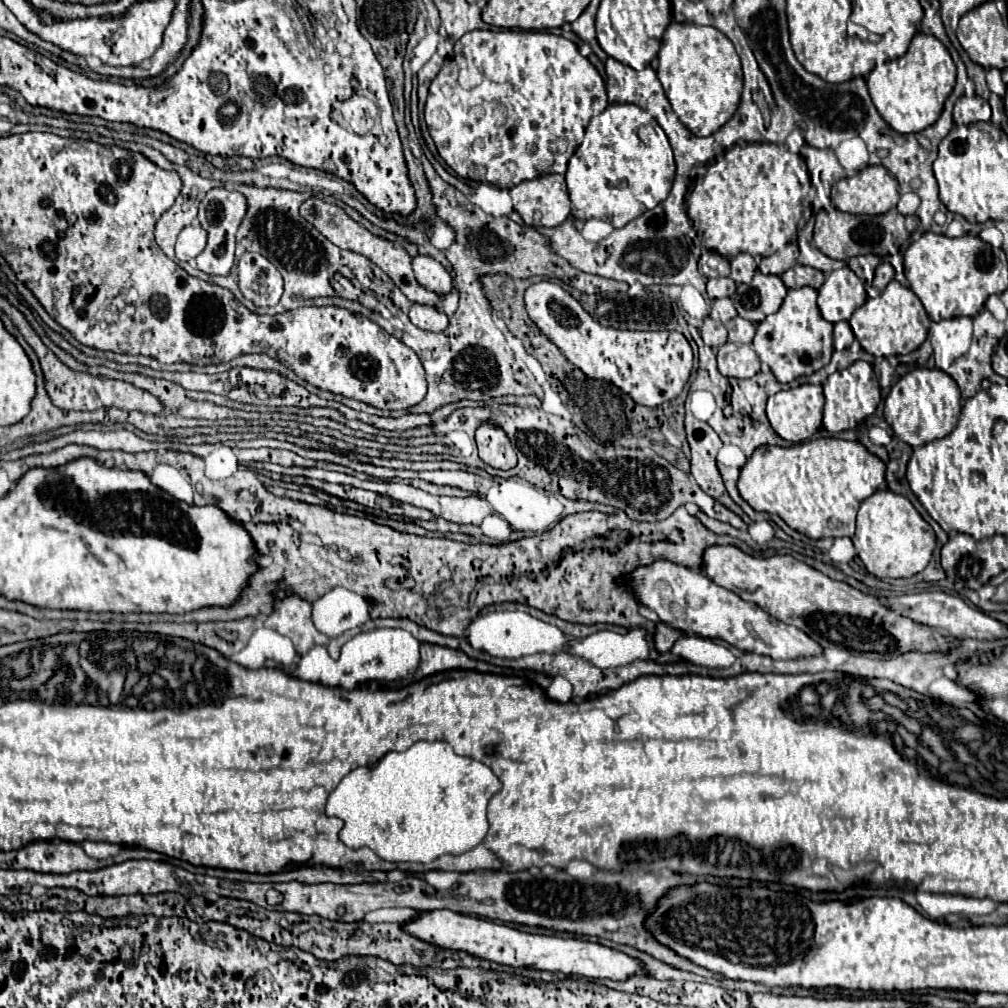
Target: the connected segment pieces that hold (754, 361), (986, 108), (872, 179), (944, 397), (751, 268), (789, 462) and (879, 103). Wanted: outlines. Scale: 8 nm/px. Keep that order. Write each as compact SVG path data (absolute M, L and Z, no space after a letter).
M723 344L717 354L717 364L723 376L733 378L751 378L759 372L759 356L751 344Z
M961 97L954 105L953 121L956 125L968 125L979 121L987 122L991 118L991 107L981 97Z
M865 166L831 190L833 204L851 214L885 214L899 202L897 180L883 166Z
M917 368L909 374L905 374L889 392L887 400L885 400L885 420L887 424L893 428L895 436L903 442L907 442L909 446L921 446L933 440L939 440L941 436L947 436L949 432L953 432L953 428L957 426L957 416L961 414L961 392L955 384L955 380L945 374L943 370L929 370L929 368Z
M739 254L731 260L731 278L739 282L749 282L757 270L757 262L749 254Z
M817 438L797 446L761 446L741 468L737 488L741 498L759 512L781 516L807 538L837 538L855 534L859 504L885 482L885 464L861 442Z
M915 34L905 56L875 66L865 80L883 120L899 134L911 134L929 128L941 116L943 102L955 86L955 64L935 36Z

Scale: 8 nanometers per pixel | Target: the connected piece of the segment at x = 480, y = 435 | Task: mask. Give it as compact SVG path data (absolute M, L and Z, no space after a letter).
M483 424L479 426L475 438L479 446L479 458L485 464L499 470L511 470L517 466L517 454L503 430Z

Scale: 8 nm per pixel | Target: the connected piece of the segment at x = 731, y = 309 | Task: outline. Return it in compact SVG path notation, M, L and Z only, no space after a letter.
M731 297L711 299L711 318L725 324L735 316L737 316L737 311Z

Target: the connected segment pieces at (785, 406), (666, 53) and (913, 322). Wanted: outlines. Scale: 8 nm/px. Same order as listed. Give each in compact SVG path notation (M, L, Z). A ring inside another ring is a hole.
M799 384L791 386L787 390L777 392L775 396L769 398L767 402L767 418L773 426L773 430L787 442L803 442L811 438L819 428L821 428L821 418L823 418L823 390L821 386L815 384Z
M673 22L661 40L657 76L673 112L695 136L711 136L737 110L743 90L743 72L731 40L713 26Z
M891 280L887 288L877 298L869 298L861 308L857 308L849 320L855 338L873 356L891 356L891 354L909 354L915 352L927 338L929 316L923 310L921 300L905 284Z

